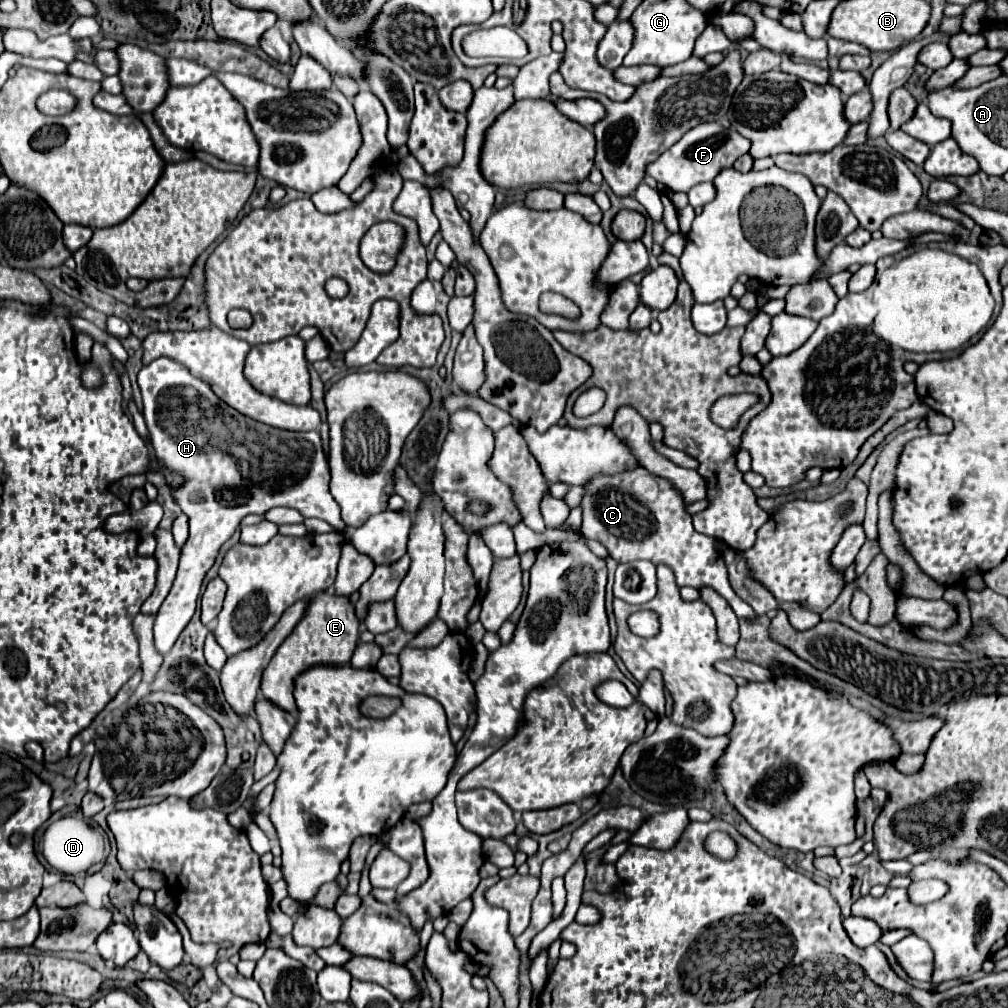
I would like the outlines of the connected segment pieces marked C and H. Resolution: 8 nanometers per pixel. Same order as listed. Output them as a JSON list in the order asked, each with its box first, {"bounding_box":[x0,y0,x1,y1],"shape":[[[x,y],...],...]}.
[{"bounding_box":[582,467,756,619],"shape":[[[636,467],[614,475],[596,475],[584,485],[582,497],[582,533],[588,539],[600,541],[612,559],[630,563],[636,559],[652,561],[654,565],[668,565],[674,571],[678,587],[712,587],[718,591],[738,617],[754,619],[756,613],[744,603],[728,583],[728,571],[722,561],[716,541],[696,533],[690,515],[684,511],[684,501],[662,477],[650,475],[646,469]]]},{"bounding_box":[138,357,346,655],"shape":[[[166,357],[140,369],[138,387],[156,461],[168,471],[172,469],[186,477],[180,487],[170,491],[176,505],[190,519],[190,537],[182,547],[176,581],[154,623],[156,649],[164,655],[190,623],[200,595],[200,583],[222,543],[234,535],[242,517],[250,513],[264,515],[266,509],[284,505],[298,509],[304,517],[322,519],[338,531],[344,531],[346,525],[340,517],[338,503],[328,491],[330,465],[318,431],[296,433],[260,423],[260,437],[238,437],[238,427],[244,429],[244,419],[220,401],[204,381],[190,375],[184,365]]]}]

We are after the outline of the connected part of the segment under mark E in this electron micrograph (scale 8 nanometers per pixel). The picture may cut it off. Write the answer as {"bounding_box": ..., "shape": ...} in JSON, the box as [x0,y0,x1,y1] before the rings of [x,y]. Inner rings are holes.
{"bounding_box":[260,591,360,713],"shape":[[[318,591],[310,599],[306,613],[300,619],[300,623],[296,625],[296,629],[276,649],[270,665],[264,669],[262,687],[260,687],[262,695],[266,699],[278,703],[278,707],[282,707],[290,713],[296,713],[296,705],[294,705],[294,697],[292,697],[292,691],[294,691],[292,679],[312,665],[322,665],[322,663],[346,665],[358,643],[358,625],[360,625],[360,619],[356,617],[354,605],[348,597],[334,595],[328,591]]]}

